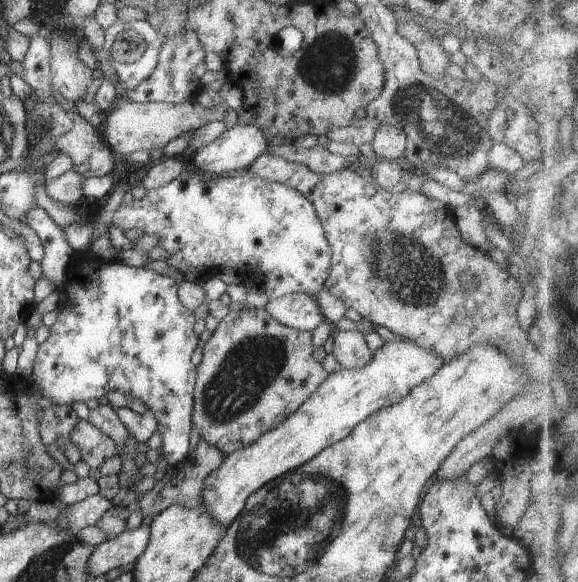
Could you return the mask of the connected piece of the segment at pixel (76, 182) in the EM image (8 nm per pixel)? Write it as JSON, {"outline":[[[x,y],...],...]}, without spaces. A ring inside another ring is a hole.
{"outline":[[[71,169],[59,177],[47,180],[44,183],[45,196],[65,206],[75,206],[83,197],[82,183],[85,178],[77,171]]]}

